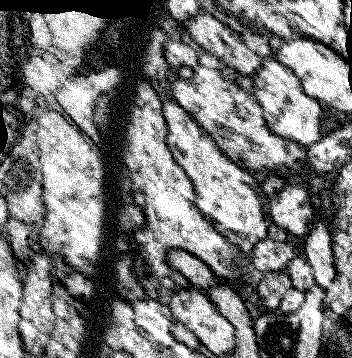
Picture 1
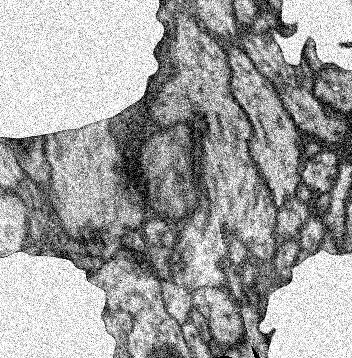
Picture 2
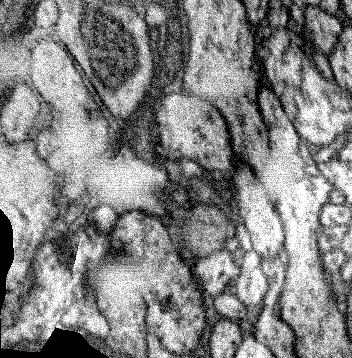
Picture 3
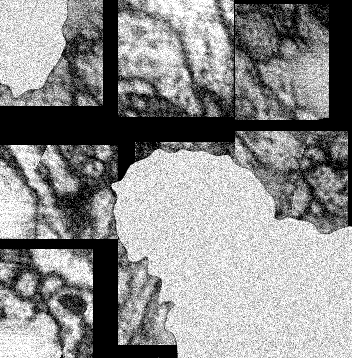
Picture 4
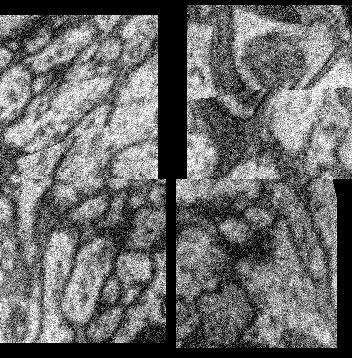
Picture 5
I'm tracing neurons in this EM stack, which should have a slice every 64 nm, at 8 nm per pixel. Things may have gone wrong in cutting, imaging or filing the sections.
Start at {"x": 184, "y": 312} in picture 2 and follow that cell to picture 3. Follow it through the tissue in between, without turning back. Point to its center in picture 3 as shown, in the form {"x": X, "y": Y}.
{"x": 216, "y": 269}

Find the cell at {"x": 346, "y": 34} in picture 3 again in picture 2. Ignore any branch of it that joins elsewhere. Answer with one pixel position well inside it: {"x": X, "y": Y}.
{"x": 337, "y": 80}

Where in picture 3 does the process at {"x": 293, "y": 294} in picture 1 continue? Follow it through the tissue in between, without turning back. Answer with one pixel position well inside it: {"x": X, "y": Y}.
{"x": 333, "y": 260}

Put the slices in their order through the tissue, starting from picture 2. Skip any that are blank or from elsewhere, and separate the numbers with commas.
2, 1, 5, 4, 3

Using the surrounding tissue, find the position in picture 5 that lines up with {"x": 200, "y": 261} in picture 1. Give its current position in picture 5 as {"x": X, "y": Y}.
{"x": 71, "y": 211}

